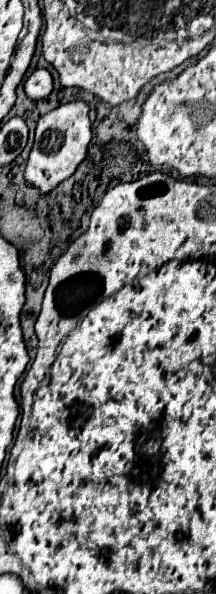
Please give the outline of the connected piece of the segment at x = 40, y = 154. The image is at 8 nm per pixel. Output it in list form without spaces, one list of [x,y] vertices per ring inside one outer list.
[[[76,100],[54,108],[52,112],[48,112],[38,120],[34,146],[30,150],[26,170],[24,170],[24,180],[26,186],[36,188],[40,196],[46,196],[60,182],[70,178],[76,172],[78,164],[88,156],[88,144],[92,140],[92,122],[88,112],[90,106],[84,100]]]

